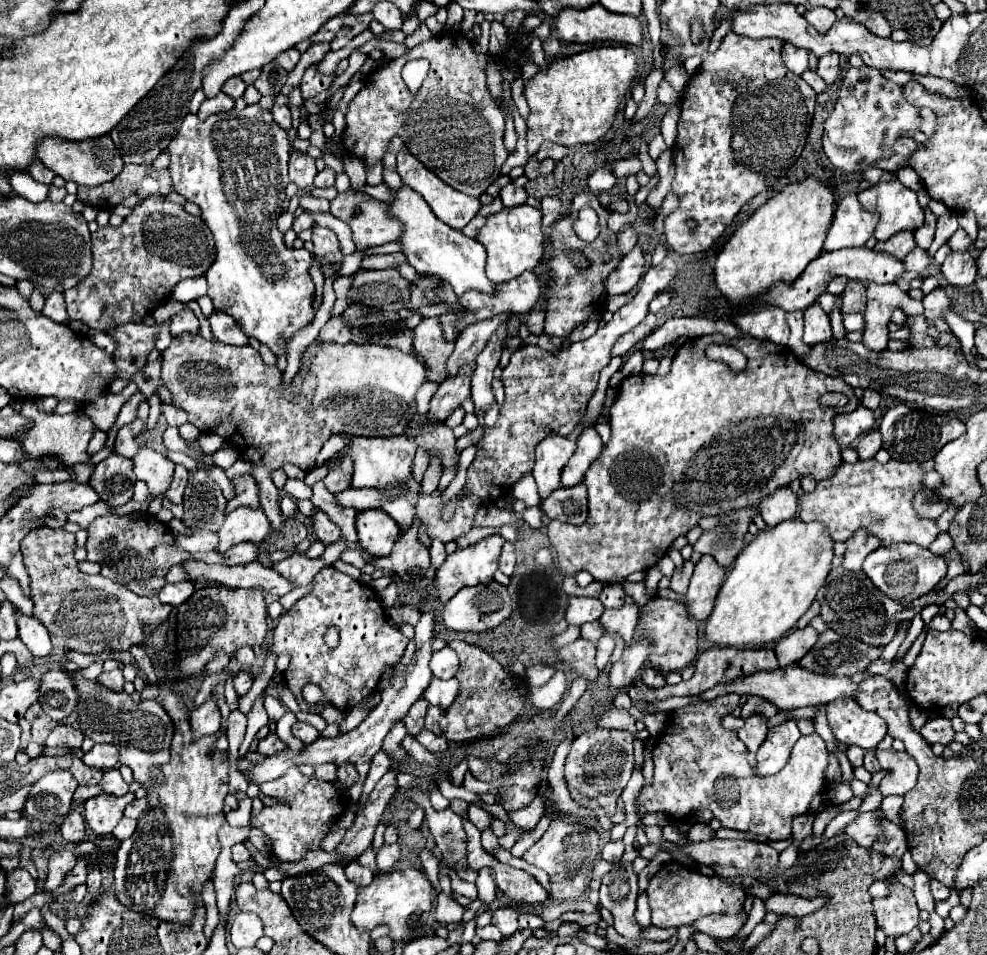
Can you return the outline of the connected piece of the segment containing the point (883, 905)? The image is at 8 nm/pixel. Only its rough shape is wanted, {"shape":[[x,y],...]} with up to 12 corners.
{"shape":[[893,885],[873,899],[877,927],[887,937],[907,935],[919,923],[909,887]]}

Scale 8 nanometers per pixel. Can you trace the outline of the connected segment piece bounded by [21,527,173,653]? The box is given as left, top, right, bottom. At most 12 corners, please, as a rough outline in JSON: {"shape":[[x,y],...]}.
{"shape":[[75,535],[21,543],[53,647],[145,645],[173,607],[77,569]]}

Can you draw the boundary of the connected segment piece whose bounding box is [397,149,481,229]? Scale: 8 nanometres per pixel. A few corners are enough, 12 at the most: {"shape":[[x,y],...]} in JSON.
{"shape":[[407,149],[397,173],[437,219],[463,229],[481,209],[477,197],[443,183]]}

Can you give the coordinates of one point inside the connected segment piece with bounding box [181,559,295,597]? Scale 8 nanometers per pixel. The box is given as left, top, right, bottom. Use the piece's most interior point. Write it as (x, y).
(253, 574)

